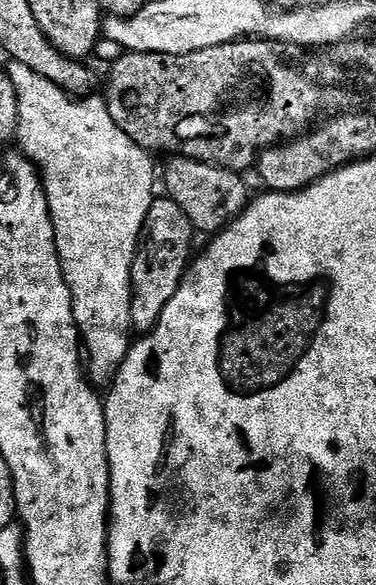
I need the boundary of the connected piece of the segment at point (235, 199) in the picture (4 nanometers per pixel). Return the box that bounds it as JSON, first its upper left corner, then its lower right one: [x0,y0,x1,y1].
[162,156,248,234]

